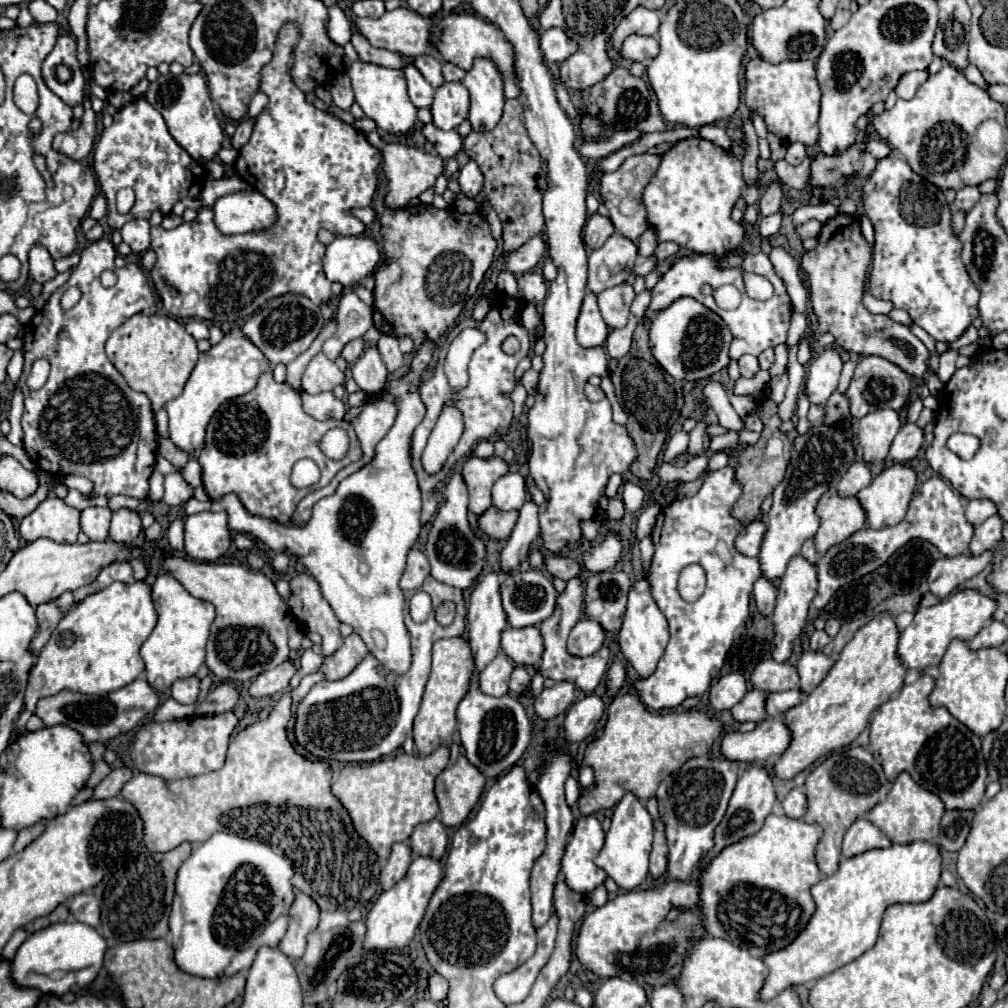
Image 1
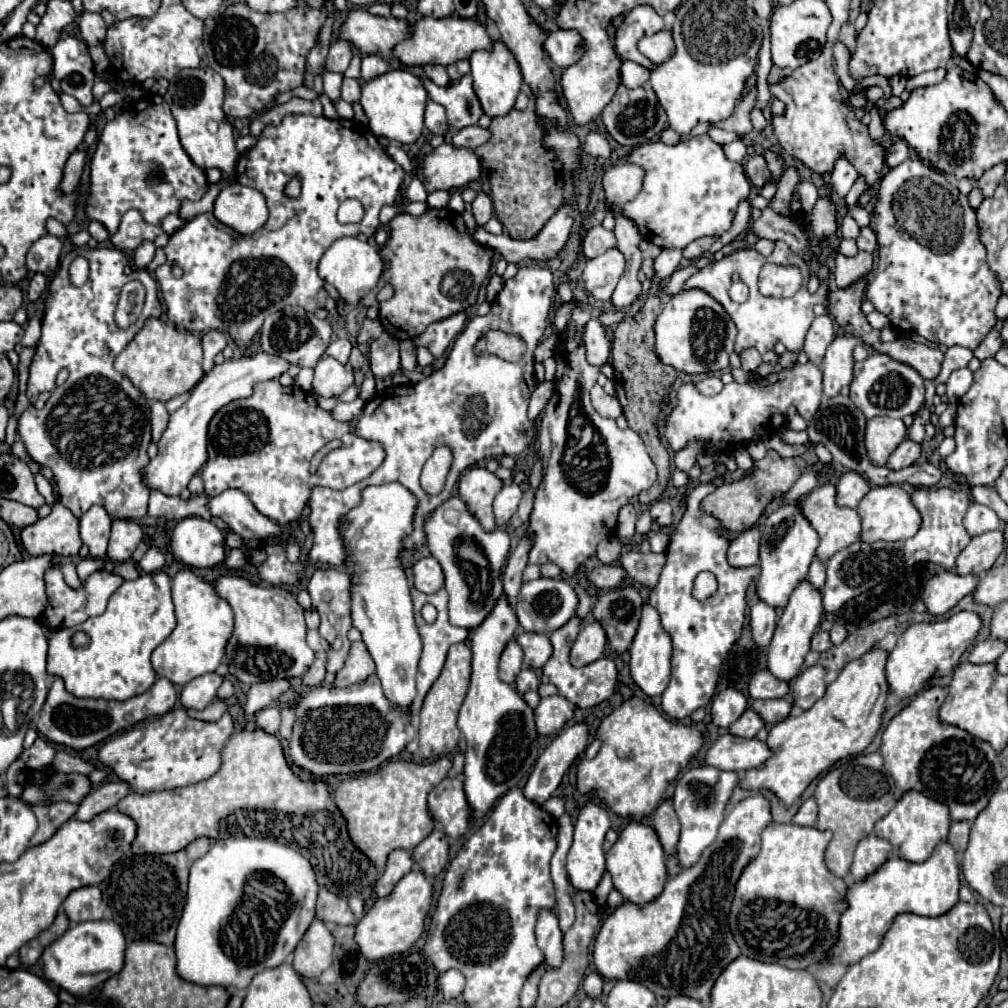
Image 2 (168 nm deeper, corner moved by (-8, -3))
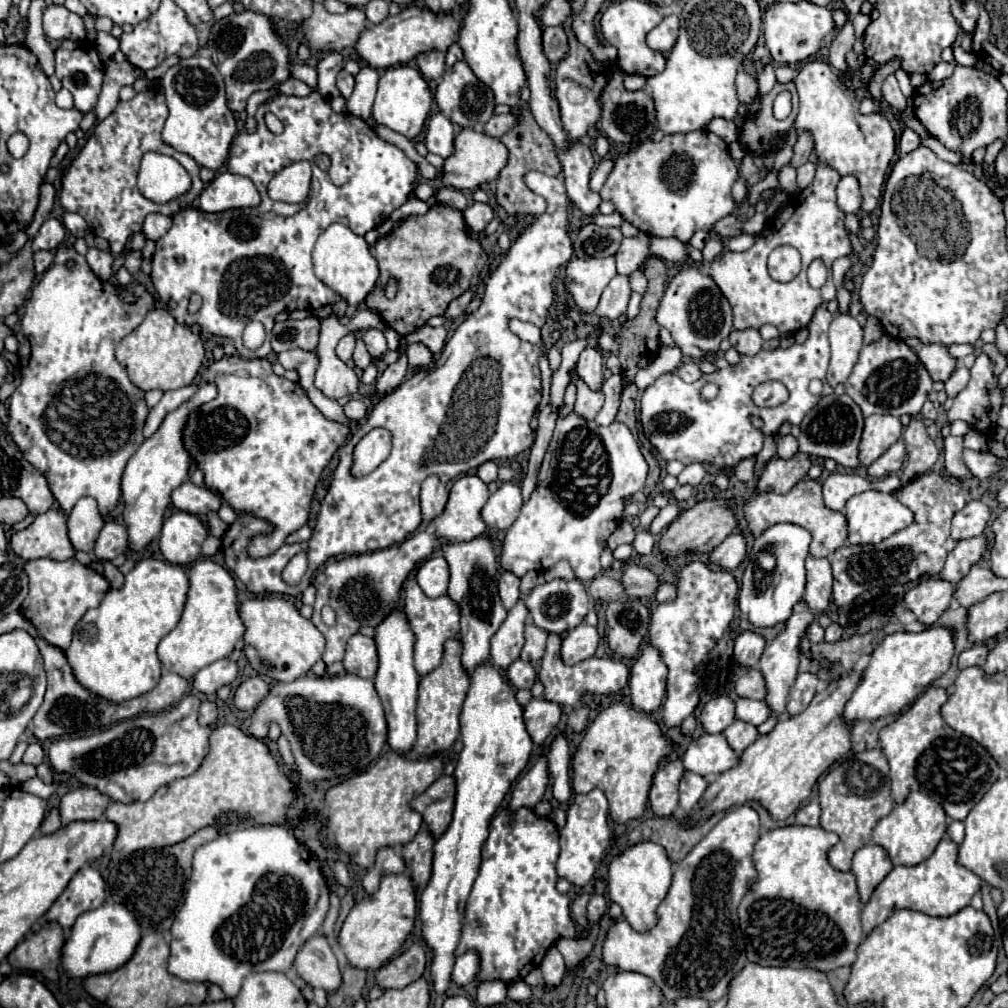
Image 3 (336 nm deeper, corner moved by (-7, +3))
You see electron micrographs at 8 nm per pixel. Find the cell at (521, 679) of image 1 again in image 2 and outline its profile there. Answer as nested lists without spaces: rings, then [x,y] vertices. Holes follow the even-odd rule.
[[[524,668],[516,678],[516,690],[520,694],[524,694],[528,690],[538,690],[538,686],[540,686],[540,680],[532,668]]]

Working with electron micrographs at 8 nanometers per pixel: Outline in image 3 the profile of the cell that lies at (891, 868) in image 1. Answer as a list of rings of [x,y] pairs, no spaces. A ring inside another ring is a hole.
[[[943,838],[931,858],[917,866],[895,866],[885,880],[877,886],[871,896],[871,902],[863,906],[861,922],[865,934],[869,934],[875,926],[887,920],[899,908],[919,910],[929,916],[953,916],[965,906],[971,904],[971,898],[981,888],[981,878],[971,870],[957,864],[957,844],[949,838]]]

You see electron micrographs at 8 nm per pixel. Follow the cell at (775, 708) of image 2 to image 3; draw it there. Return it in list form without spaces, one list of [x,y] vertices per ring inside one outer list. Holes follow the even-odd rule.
[[[735,698],[735,718],[741,722],[749,722],[753,726],[759,726],[769,718],[769,708],[763,700],[747,700],[747,698]]]

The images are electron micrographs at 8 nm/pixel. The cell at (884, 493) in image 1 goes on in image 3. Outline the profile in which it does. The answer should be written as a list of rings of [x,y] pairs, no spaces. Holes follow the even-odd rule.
[[[867,490],[863,494],[853,496],[845,506],[845,518],[849,524],[849,544],[879,544],[881,540],[913,524],[913,512],[907,506],[903,506],[893,494],[883,494],[875,490]]]

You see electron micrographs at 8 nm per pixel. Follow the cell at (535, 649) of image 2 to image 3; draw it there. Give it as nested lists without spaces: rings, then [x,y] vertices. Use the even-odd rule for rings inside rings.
[[[527,622],[527,626],[525,626],[525,646],[521,650],[521,660],[537,666],[539,660],[543,658],[543,654],[545,654],[545,646],[547,646],[547,632],[539,630],[533,622]]]

